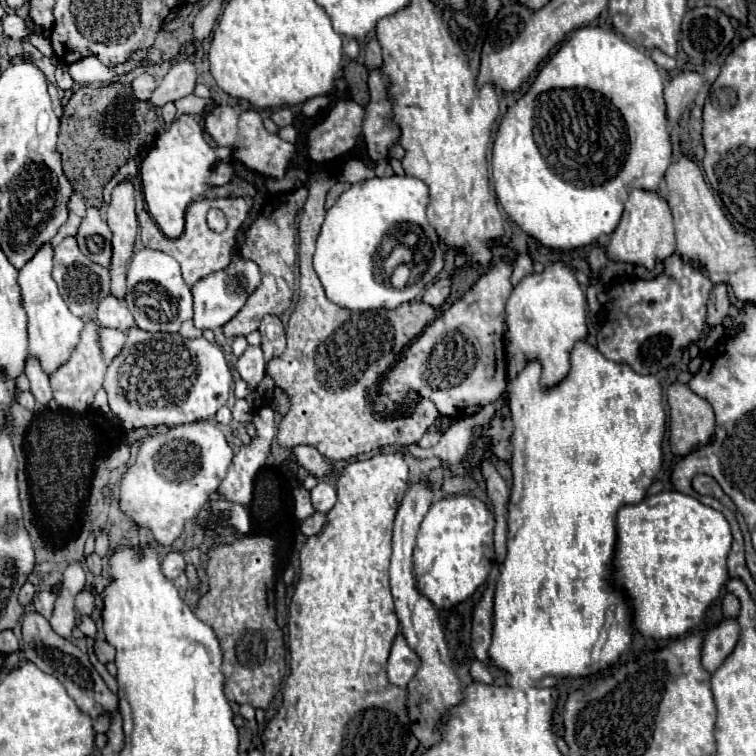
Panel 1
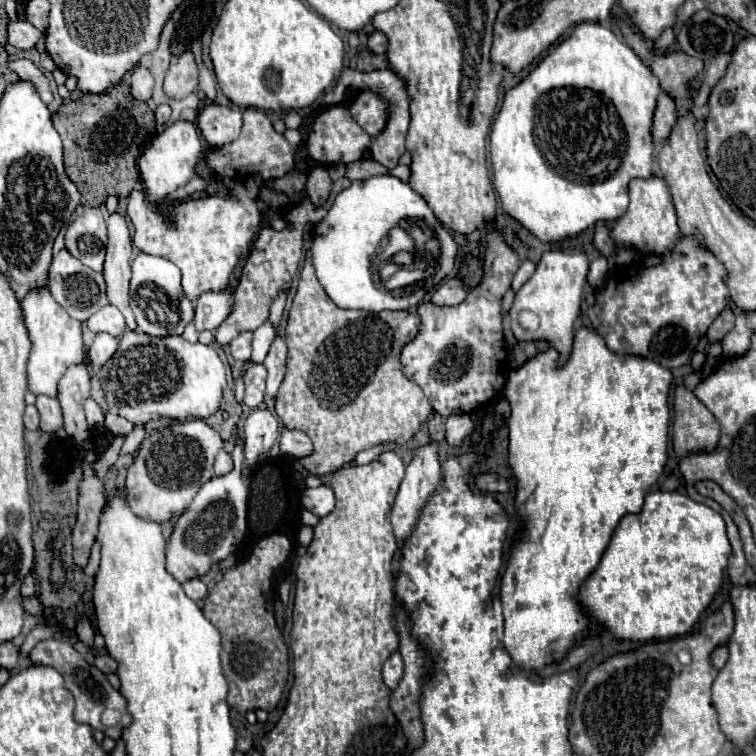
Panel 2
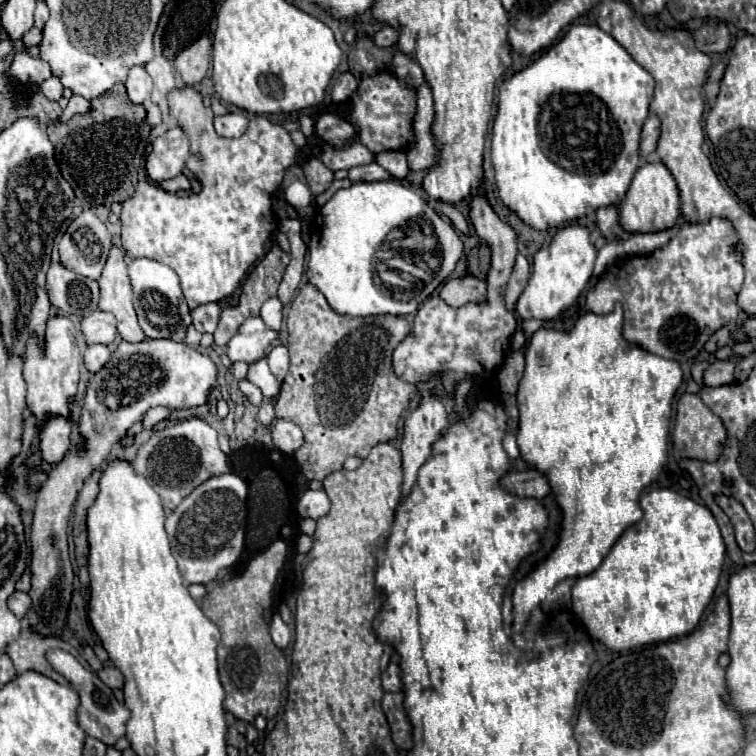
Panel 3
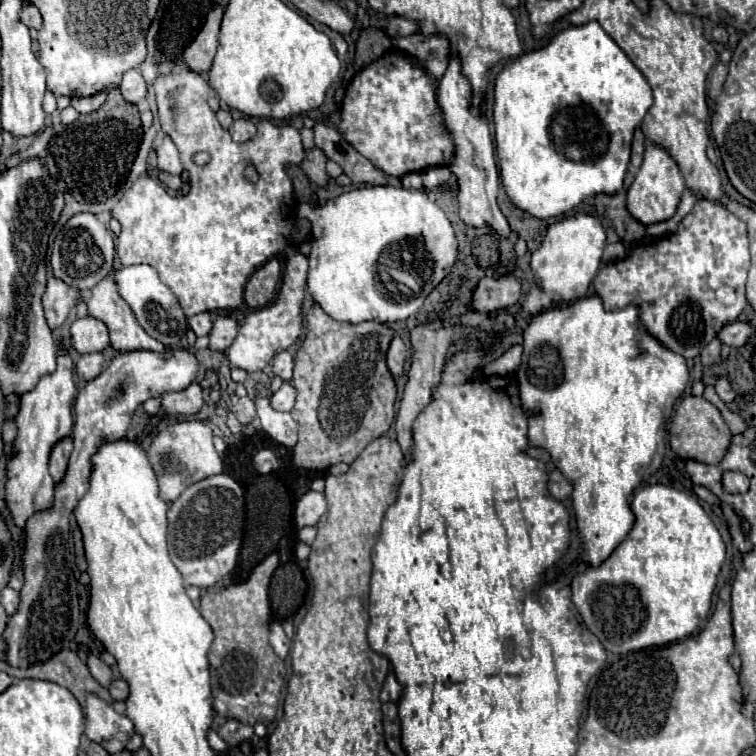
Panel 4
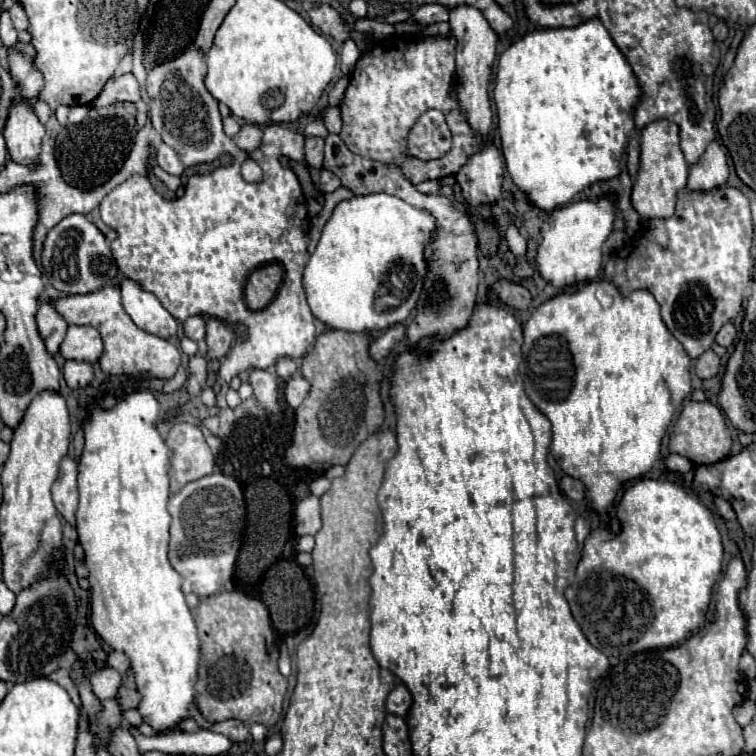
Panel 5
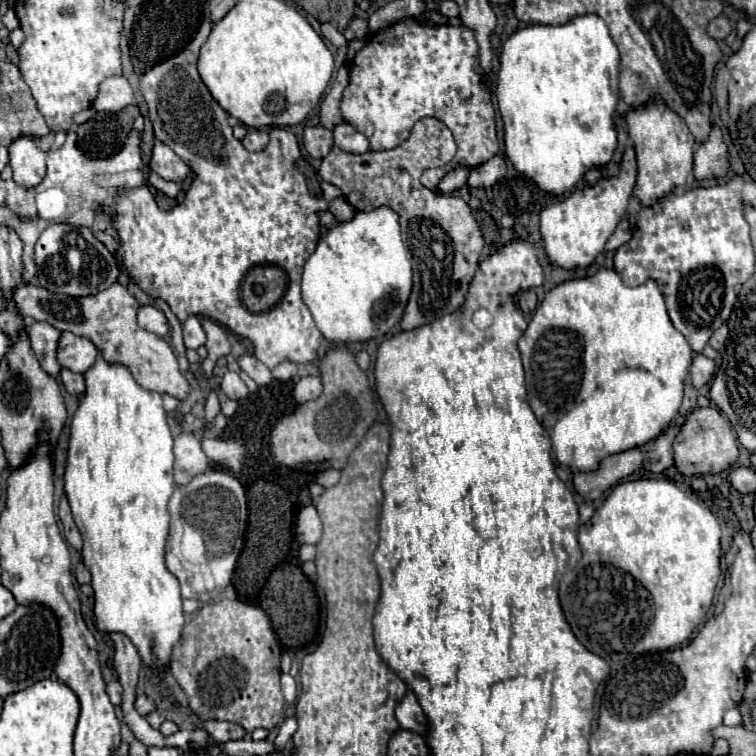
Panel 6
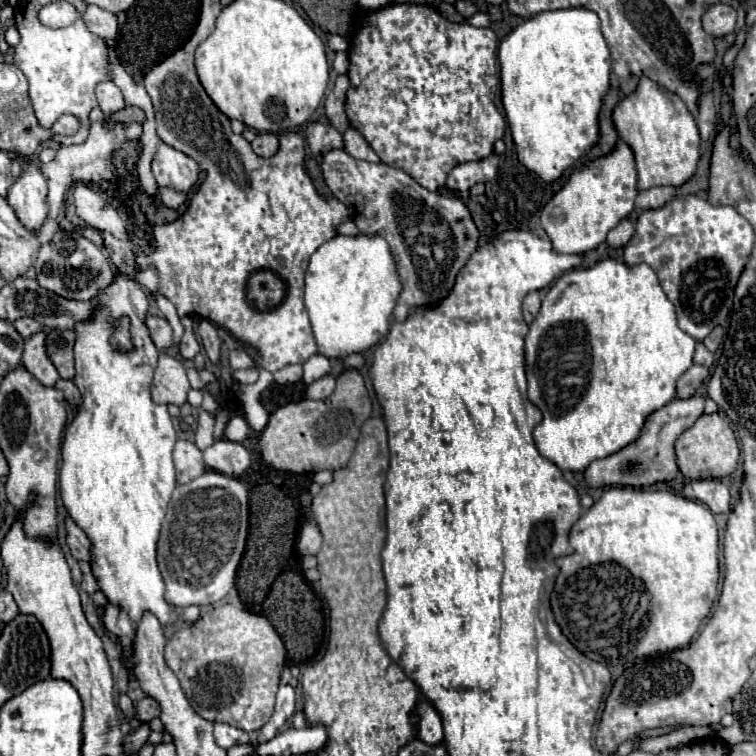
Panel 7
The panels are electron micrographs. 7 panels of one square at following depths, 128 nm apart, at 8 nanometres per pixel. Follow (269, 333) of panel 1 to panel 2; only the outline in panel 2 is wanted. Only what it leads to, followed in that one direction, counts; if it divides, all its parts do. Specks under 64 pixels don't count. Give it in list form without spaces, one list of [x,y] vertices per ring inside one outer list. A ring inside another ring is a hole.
[[[280,290],[278,298],[276,298],[276,300],[272,302],[272,306],[270,306],[270,322],[272,322],[274,326],[278,326],[278,322],[280,322],[280,316],[282,316],[284,304],[286,304],[286,296],[288,296],[288,292],[286,292],[286,290]],[[276,336],[276,340],[270,346],[270,352],[264,360],[264,366],[268,370],[268,382],[266,382],[266,396],[274,398],[278,392],[278,386],[282,384],[282,378],[286,374],[286,358],[288,358],[288,350],[286,344],[280,336]]]

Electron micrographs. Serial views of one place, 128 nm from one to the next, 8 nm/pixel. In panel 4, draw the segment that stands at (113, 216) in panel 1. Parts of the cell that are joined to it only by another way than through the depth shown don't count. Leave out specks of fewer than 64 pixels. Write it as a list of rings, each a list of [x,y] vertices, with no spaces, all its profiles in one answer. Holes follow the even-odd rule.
[[[112,276],[104,278],[102,282],[98,282],[92,290],[90,290],[90,298],[86,300],[88,306],[88,316],[100,320],[106,324],[108,332],[110,332],[110,346],[116,352],[132,352],[132,350],[150,350],[150,352],[166,352],[168,348],[164,344],[160,344],[158,340],[154,340],[152,336],[148,336],[144,332],[144,328],[136,322],[130,306],[118,296],[116,292],[116,284],[112,280]]]

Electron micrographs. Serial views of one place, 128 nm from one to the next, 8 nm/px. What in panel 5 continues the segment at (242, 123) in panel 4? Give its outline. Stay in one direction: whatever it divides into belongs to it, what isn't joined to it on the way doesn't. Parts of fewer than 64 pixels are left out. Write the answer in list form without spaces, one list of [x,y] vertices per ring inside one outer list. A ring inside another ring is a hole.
[[[244,124],[242,130],[238,132],[238,136],[234,138],[234,142],[236,142],[238,148],[242,148],[246,152],[252,152],[262,142],[262,128],[256,126],[256,124]],[[245,160],[241,168],[242,176],[246,182],[260,182],[263,178],[263,172],[260,166],[252,160]]]

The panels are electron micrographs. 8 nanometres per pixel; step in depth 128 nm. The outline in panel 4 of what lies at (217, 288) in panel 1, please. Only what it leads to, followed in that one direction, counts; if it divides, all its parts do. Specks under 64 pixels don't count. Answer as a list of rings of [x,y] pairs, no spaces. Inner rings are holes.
[[[202,312],[202,314],[196,314],[196,316],[188,318],[188,326],[194,330],[196,336],[206,336],[212,330],[210,314],[208,312]]]

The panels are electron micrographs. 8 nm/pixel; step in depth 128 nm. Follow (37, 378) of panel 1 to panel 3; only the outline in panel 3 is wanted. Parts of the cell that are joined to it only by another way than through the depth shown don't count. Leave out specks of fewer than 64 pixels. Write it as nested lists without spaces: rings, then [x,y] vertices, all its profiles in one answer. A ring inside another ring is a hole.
[[[50,418],[40,430],[40,450],[44,462],[56,466],[70,450],[72,426],[66,418]]]

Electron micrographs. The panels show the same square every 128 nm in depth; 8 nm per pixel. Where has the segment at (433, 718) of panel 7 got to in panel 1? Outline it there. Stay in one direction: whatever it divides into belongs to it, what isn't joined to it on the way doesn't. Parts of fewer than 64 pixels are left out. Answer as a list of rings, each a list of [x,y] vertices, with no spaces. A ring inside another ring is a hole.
[[[398,634],[388,658],[388,682],[404,688],[416,674],[416,668],[418,668],[418,656],[408,648],[404,636]]]

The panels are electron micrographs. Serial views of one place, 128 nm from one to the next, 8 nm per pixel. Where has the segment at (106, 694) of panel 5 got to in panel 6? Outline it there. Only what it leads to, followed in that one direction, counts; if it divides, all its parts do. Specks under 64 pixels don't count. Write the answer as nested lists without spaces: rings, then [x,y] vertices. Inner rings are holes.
[[[114,680],[114,682],[108,684],[106,690],[108,690],[108,696],[110,696],[112,704],[114,704],[114,706],[120,706],[120,704],[122,704],[122,684],[120,684],[118,680]]]

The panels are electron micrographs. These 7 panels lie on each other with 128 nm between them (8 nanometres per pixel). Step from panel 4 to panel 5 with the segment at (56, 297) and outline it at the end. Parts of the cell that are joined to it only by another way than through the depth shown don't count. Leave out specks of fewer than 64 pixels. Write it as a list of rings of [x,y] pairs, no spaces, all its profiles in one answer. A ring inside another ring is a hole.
[[[42,304],[38,308],[36,324],[38,324],[38,332],[40,332],[40,338],[44,340],[48,354],[56,356],[58,348],[60,348],[64,336],[66,336],[68,324],[64,322],[64,318],[58,316],[58,312],[50,304]]]

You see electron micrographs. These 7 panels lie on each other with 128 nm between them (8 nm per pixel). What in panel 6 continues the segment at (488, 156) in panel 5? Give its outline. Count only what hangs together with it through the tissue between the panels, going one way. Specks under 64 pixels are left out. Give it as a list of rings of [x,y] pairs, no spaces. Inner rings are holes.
[[[494,156],[492,160],[472,168],[470,178],[468,178],[468,186],[476,186],[476,188],[488,188],[492,184],[496,184],[502,176],[506,174],[506,164],[502,156]]]

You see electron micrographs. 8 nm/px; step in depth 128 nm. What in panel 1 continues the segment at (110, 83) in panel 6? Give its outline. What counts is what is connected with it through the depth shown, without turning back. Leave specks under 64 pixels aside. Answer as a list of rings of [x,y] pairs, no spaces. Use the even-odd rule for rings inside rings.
[[[142,72],[132,80],[132,90],[138,100],[150,100],[154,88],[156,88],[156,80],[148,72]]]

